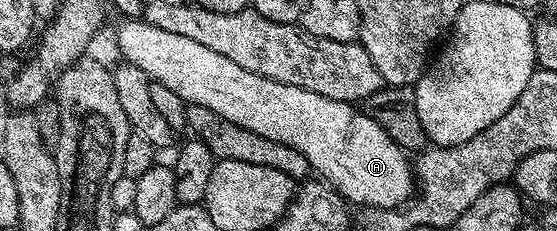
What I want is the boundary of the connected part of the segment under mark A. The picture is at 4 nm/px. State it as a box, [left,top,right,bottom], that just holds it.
[118,19,416,209]

